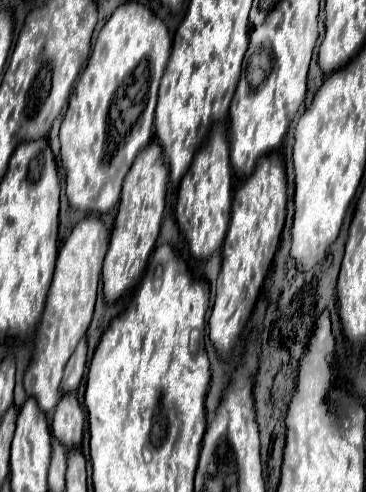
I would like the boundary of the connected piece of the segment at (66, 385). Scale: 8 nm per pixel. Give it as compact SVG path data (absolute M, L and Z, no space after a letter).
M82 338L82 342L76 348L76 352L72 354L72 358L66 364L64 378L62 378L62 384L60 384L60 392L62 394L76 392L76 388L80 386L80 380L84 376L84 368L86 368L86 340Z

